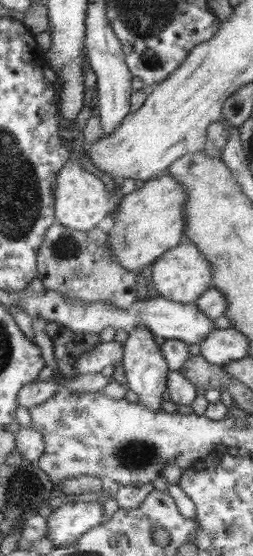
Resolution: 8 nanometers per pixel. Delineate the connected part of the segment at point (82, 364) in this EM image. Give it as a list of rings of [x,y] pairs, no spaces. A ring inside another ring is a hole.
[[[108,341],[99,345],[88,354],[78,357],[75,362],[75,376],[86,372],[100,372],[107,365],[121,363],[123,357],[123,344],[118,341]]]

